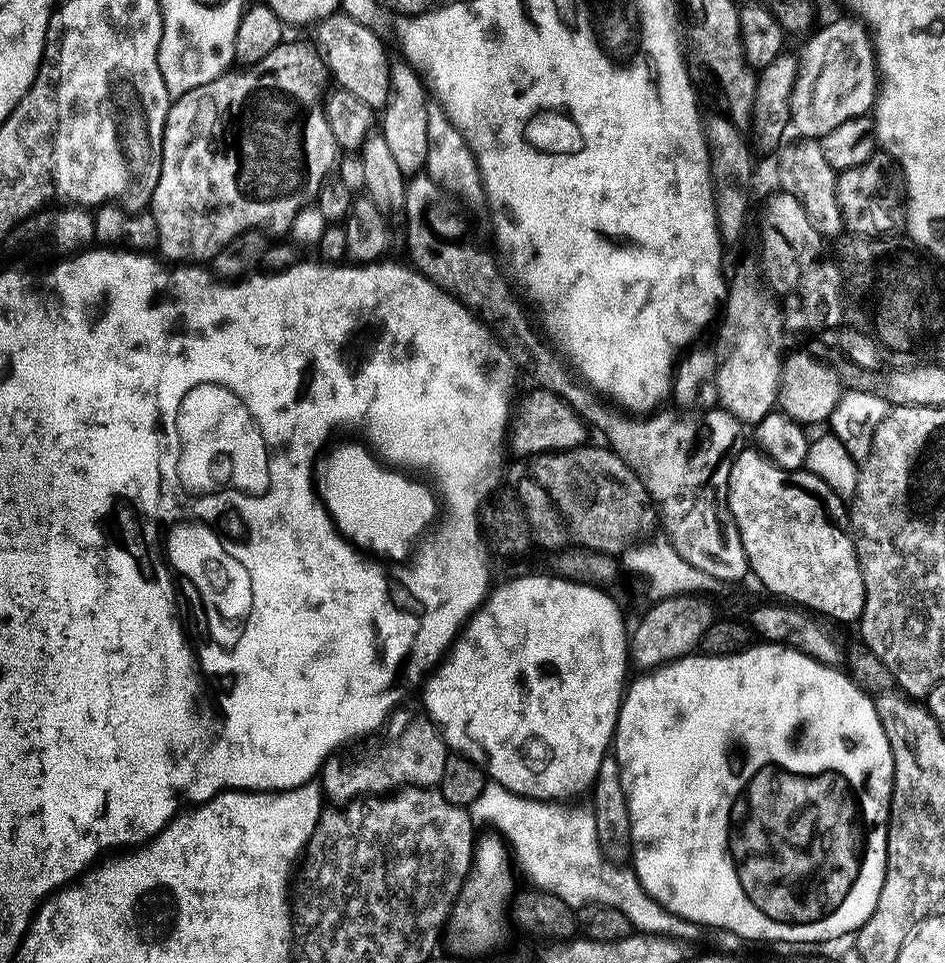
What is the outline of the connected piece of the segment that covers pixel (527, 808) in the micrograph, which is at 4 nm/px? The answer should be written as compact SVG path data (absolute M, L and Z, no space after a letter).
M492 790L485 791L482 799L475 800L470 805L470 815L473 821L480 823L481 820L484 824L494 824L499 828L497 831L510 845L515 857L517 854L520 858L525 874L536 883L533 885L539 891L562 898L562 902L566 902L573 910L584 908L587 904L613 903L612 888L604 884L605 865L601 863L591 807L566 808L568 806L564 804L541 804L527 798L516 798L508 808L506 801L500 800L495 804L495 800Z

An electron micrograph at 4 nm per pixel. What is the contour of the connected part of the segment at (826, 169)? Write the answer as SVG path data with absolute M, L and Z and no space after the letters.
M796 138L793 141L793 144L785 143L775 157L775 159L777 158L776 176L780 179L779 187L783 191L794 194L794 198L798 198L798 202L802 202L802 210L806 210L806 218L810 218L814 230L818 230L818 234L822 238L836 236L839 232L843 233L845 227L840 218L836 198L838 175L836 169L830 166L830 162L826 162L819 140Z

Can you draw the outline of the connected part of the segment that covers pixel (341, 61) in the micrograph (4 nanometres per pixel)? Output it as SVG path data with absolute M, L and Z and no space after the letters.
M335 12L317 23L314 43L317 53L323 56L326 68L338 80L338 86L363 101L372 110L382 110L391 100L391 67L381 40L363 21L354 20L343 12Z

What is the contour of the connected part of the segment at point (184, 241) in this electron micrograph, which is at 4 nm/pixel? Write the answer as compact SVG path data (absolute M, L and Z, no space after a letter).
M232 74L222 75L216 80L211 80L206 86L198 86L186 94L175 97L168 109L168 121L164 127L162 174L152 195L150 215L155 218L158 226L159 255L165 261L173 260L173 265L200 266L205 262L215 261L216 256L224 251L230 241L236 240L245 232L259 230L269 237L276 236L272 238L283 237L280 236L283 232L291 233L296 215L309 207L320 195L322 188L319 183L315 183L312 188L300 188L300 176L296 176L296 188L288 192L288 200L272 200L272 204L256 204L256 200L244 200L244 196L236 192L236 176L232 176L232 172L236 172L236 152L232 152L232 140L236 140L236 136L224 138L224 142L230 140L230 154L222 154L220 138L216 138L218 136L216 104L224 100L227 95L235 94L237 84L238 80L235 80Z

